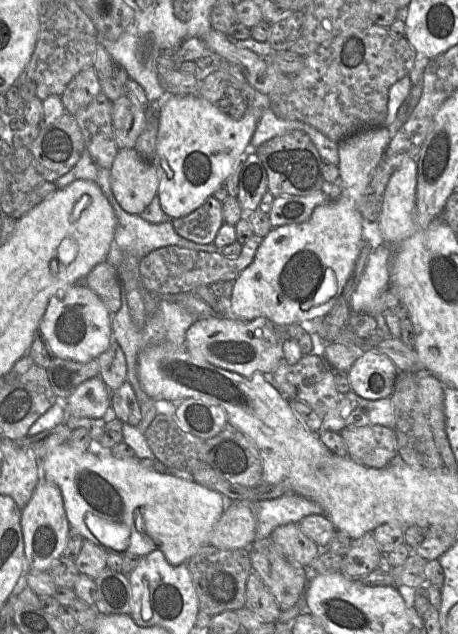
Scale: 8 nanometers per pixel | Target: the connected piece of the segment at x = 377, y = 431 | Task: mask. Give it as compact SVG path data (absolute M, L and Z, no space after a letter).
M381 425L346 428L339 432L353 461L374 469L386 467L397 455L395 431Z

